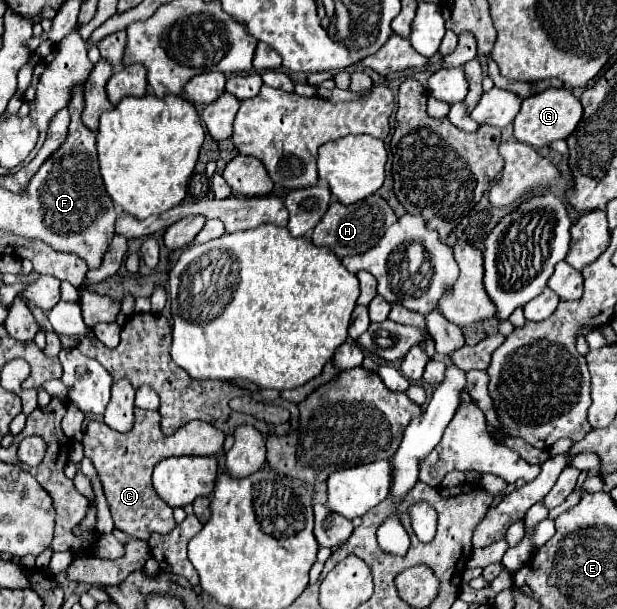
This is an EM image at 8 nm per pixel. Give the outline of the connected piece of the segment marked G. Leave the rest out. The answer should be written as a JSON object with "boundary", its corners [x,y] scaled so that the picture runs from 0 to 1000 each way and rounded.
{"boundary":[[[888,143],[885,149],[872,156],[859,156],[846,166],[846,176],[840,189],[833,192],[833,225],[843,235],[853,235],[865,245],[888,241],[895,232],[917,228],[943,195],[943,172],[940,166],[927,156],[924,146],[895,146]]]}

